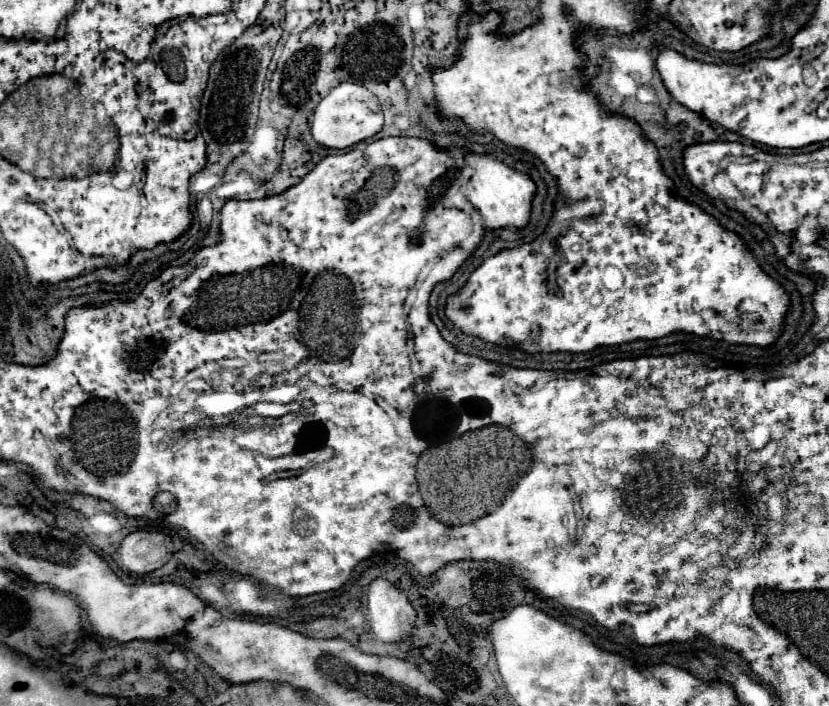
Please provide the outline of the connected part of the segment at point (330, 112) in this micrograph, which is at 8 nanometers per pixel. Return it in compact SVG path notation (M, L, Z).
M342 82L328 92L328 96L316 106L313 114L312 137L326 148L350 148L376 136L382 130L384 118L378 98L364 86L354 82Z

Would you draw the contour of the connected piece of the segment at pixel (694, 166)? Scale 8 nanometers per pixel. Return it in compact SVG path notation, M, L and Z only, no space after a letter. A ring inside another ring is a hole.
M702 142L686 146L682 152L684 170L690 182L713 198L721 199L714 188L714 174L720 172L718 164L724 156L762 156L762 150L740 142Z

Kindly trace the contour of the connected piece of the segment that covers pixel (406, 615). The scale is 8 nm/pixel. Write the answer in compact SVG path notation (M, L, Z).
M376 578L368 590L368 622L378 640L400 642L412 636L416 610L402 590Z

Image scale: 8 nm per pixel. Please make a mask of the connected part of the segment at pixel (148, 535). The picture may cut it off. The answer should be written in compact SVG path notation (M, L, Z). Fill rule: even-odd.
M138 530L124 538L120 546L120 568L146 574L162 568L172 556L172 538L162 532Z

